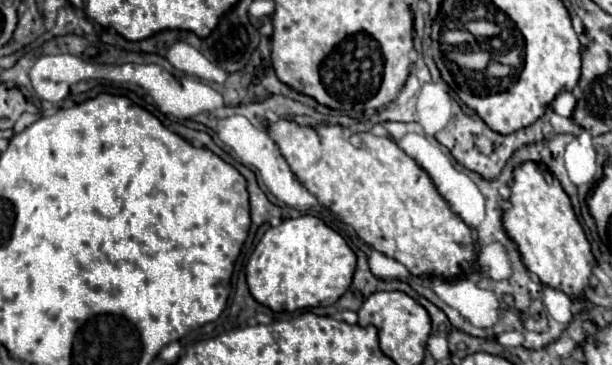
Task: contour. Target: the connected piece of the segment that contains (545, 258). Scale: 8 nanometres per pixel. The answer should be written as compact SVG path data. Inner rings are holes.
M526 162L514 170L510 208L504 212L506 234L518 244L526 268L544 284L562 290L568 298L586 298L596 266L590 242L580 226L568 194L544 164Z

